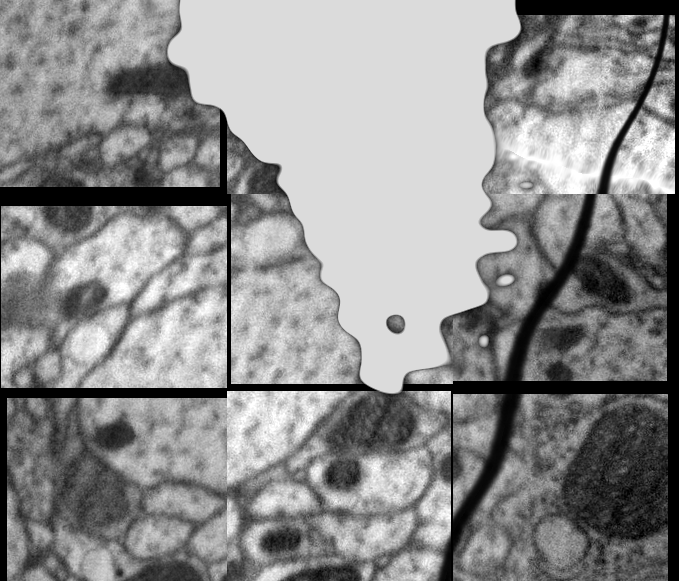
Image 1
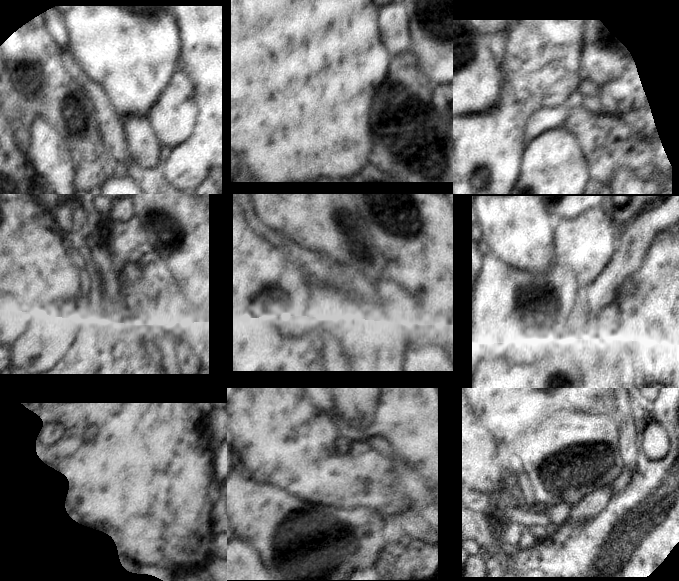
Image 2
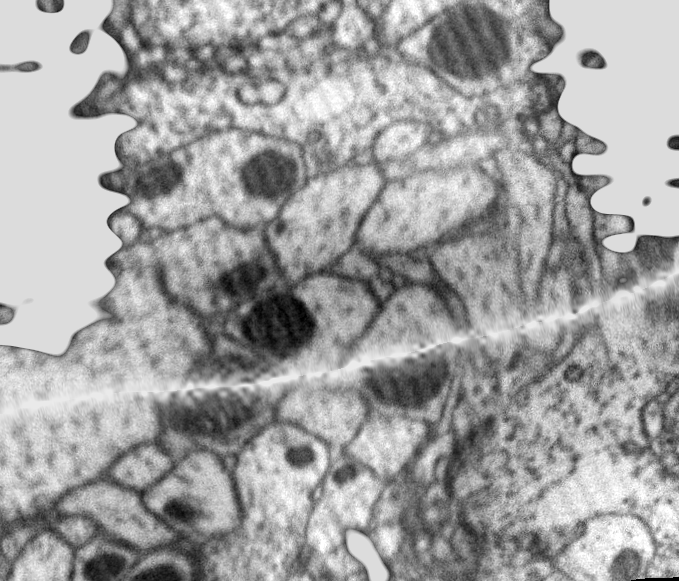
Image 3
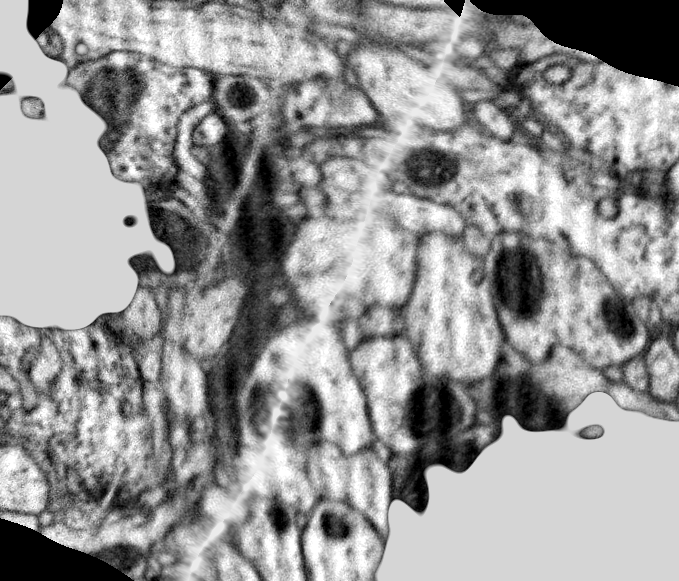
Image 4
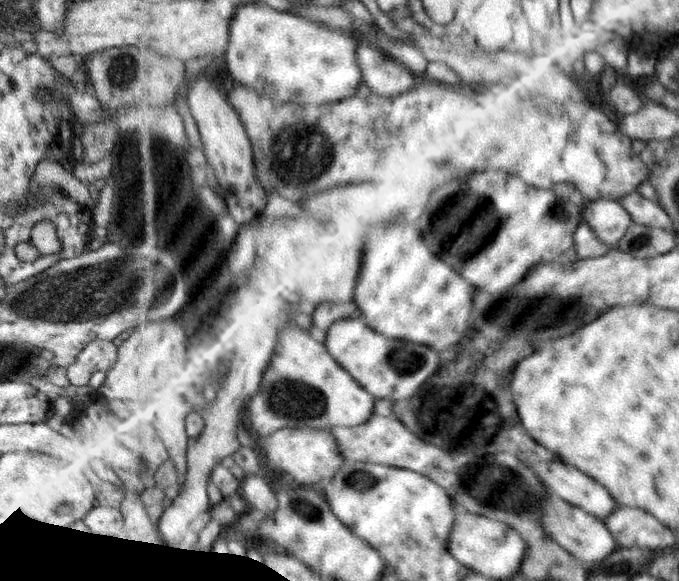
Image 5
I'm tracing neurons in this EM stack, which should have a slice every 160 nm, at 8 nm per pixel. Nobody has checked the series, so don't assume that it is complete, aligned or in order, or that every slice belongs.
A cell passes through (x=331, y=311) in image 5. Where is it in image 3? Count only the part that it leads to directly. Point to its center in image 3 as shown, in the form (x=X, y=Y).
(x=355, y=265)

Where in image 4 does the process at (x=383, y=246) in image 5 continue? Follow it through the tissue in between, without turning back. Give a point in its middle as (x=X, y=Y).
(x=452, y=312)

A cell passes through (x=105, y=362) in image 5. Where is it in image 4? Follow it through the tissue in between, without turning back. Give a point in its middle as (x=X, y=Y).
(x=140, y=317)

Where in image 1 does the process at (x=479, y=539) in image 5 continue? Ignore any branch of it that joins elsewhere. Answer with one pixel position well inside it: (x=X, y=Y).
(x=194, y=503)

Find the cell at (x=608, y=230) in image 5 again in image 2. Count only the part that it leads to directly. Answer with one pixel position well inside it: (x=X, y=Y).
(x=172, y=117)

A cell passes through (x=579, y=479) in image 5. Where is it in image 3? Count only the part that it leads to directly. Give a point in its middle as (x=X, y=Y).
(x=141, y=468)

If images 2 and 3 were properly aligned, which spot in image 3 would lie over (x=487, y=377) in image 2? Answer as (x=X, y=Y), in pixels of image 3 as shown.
(x=436, y=255)

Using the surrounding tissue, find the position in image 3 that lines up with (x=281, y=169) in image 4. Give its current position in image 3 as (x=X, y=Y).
(x=486, y=137)

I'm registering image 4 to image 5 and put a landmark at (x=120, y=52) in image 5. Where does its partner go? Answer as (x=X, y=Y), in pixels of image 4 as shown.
(x=250, y=81)

